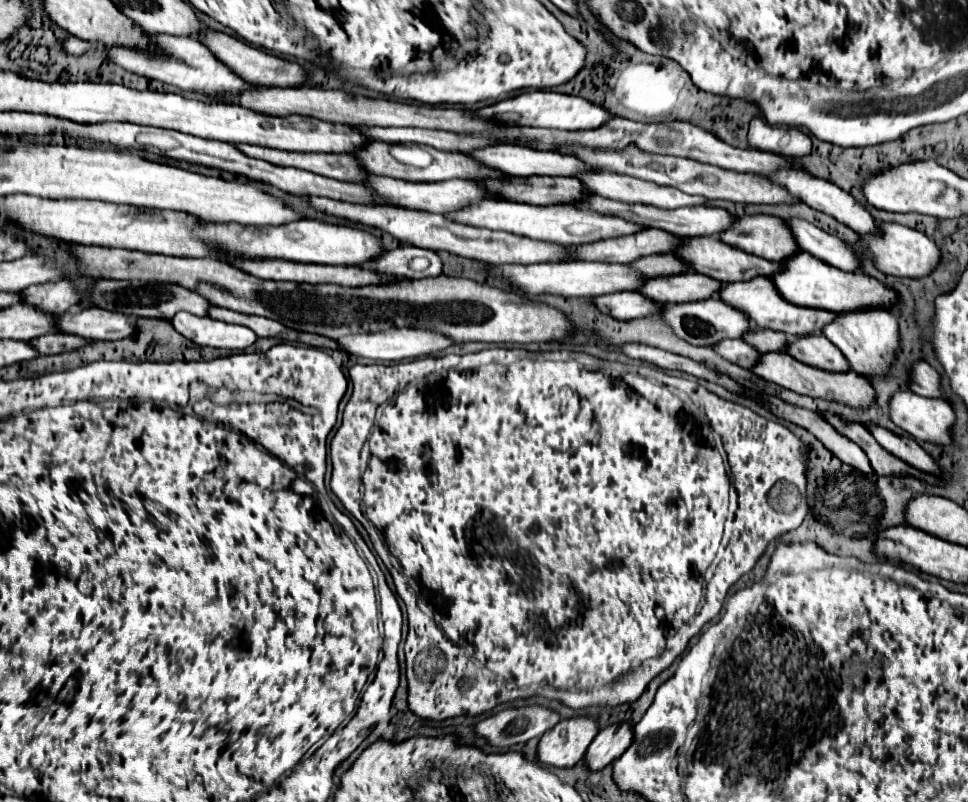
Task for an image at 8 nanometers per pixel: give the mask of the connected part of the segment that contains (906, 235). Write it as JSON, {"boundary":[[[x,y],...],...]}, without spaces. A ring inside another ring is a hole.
{"boundary":[[[882,224],[882,234],[880,236],[860,236],[866,246],[870,248],[876,266],[892,276],[900,276],[900,278],[924,278],[930,276],[940,260],[942,260],[942,252],[936,246],[936,242],[932,238],[928,238],[924,232],[900,226],[900,224]]]}

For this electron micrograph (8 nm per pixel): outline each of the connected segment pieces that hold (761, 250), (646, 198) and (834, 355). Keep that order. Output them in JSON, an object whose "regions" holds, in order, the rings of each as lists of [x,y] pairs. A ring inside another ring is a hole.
{"regions":[[[[740,216],[740,224],[732,232],[724,232],[720,240],[766,260],[780,262],[800,254],[788,222],[776,216]]],[[[596,172],[578,176],[586,184],[592,194],[620,200],[628,204],[644,204],[662,210],[676,210],[682,206],[704,206],[708,200],[704,196],[690,196],[680,192],[678,188],[660,186],[648,180],[640,180],[634,176],[622,176],[612,172]]],[[[812,334],[806,338],[790,340],[786,352],[792,358],[800,360],[802,364],[808,364],[812,368],[820,368],[826,372],[848,372],[850,370],[850,364],[848,360],[844,360],[844,354],[840,352],[840,348],[836,348],[822,334]]]]}

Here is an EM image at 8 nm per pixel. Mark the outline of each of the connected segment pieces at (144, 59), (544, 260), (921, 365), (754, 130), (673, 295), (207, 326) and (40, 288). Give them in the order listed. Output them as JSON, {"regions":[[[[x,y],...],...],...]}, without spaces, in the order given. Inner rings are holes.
{"regions":[[[[158,34],[152,36],[152,40],[160,46],[160,54],[148,54],[148,52],[136,52],[136,50],[128,50],[128,48],[108,48],[104,44],[92,44],[92,42],[84,42],[76,36],[70,36],[66,40],[66,52],[68,54],[84,54],[88,48],[104,48],[104,52],[108,52],[108,58],[114,60],[116,64],[120,64],[122,68],[146,76],[146,78],[154,78],[160,80],[164,84],[172,84],[178,86],[180,90],[188,90],[188,92],[196,92],[196,94],[204,94],[214,102],[224,104],[224,98],[232,98],[236,94],[242,94],[244,90],[250,88],[248,82],[244,82],[240,76],[236,76],[228,66],[220,64],[220,60],[216,60],[216,56],[212,56],[212,52],[208,52],[208,48],[204,44],[200,44],[198,40],[192,38],[176,38],[176,36],[168,36],[168,34]]],[[[308,198],[310,204],[316,210],[322,210],[326,214],[342,216],[352,222],[362,222],[368,226],[376,226],[388,234],[392,234],[396,240],[418,246],[418,248],[428,248],[428,250],[446,250],[464,258],[474,258],[482,260],[488,264],[556,264],[556,262],[568,262],[568,248],[554,244],[554,242],[542,242],[542,240],[532,240],[526,236],[510,234],[510,232],[496,232],[488,228],[474,228],[466,224],[458,224],[448,220],[446,216],[440,214],[430,214],[430,212],[420,212],[420,210],[404,210],[404,208],[392,208],[392,206],[358,206],[358,204],[348,204],[348,202],[338,202],[338,200],[328,200],[328,198]]],[[[916,362],[912,368],[912,392],[926,396],[926,398],[944,398],[942,386],[940,386],[940,374],[926,362]]],[[[756,116],[750,122],[748,144],[762,152],[774,152],[790,158],[804,158],[812,152],[812,142],[806,134],[796,128],[778,128],[766,124],[764,118]]],[[[686,272],[680,276],[668,276],[668,278],[652,278],[648,286],[644,286],[640,292],[656,302],[696,302],[696,300],[708,300],[714,294],[718,294],[722,288],[720,280],[712,280],[710,276],[698,274],[698,272]]],[[[178,312],[172,320],[172,326],[192,340],[198,346],[210,348],[228,348],[228,350],[244,350],[256,342],[256,334],[246,326],[226,324],[212,318],[192,316],[188,312]]],[[[64,280],[30,286],[20,292],[20,298],[24,304],[40,308],[42,312],[50,312],[54,316],[68,312],[68,308],[72,308],[80,300],[76,288]]]]}

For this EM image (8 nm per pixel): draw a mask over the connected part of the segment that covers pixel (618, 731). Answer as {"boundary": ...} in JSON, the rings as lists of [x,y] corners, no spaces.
{"boundary":[[[614,724],[598,732],[588,750],[584,752],[584,766],[590,772],[598,772],[612,764],[628,748],[632,740],[632,728],[628,724]]]}

